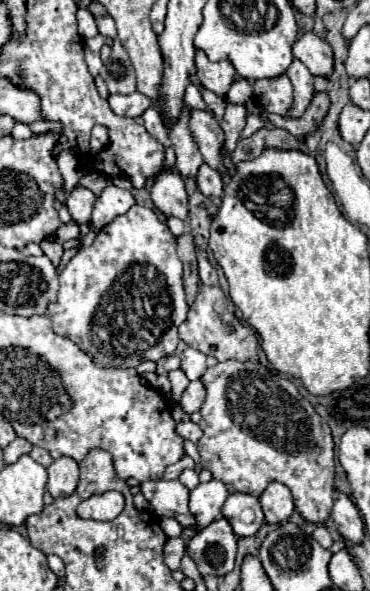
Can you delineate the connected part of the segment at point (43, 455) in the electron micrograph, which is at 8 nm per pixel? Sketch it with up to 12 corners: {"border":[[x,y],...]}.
{"border":[[33,446],[29,452],[33,460],[43,464],[45,468],[51,466],[53,458],[45,448]]}

